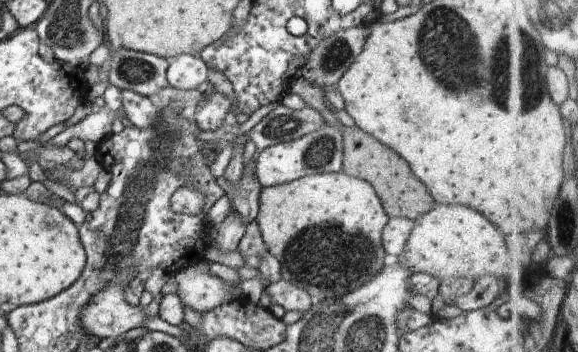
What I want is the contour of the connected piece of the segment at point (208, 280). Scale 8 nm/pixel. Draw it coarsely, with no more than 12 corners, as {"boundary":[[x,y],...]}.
{"boundary":[[208,261],[173,276],[184,307],[204,314],[233,300]]}

